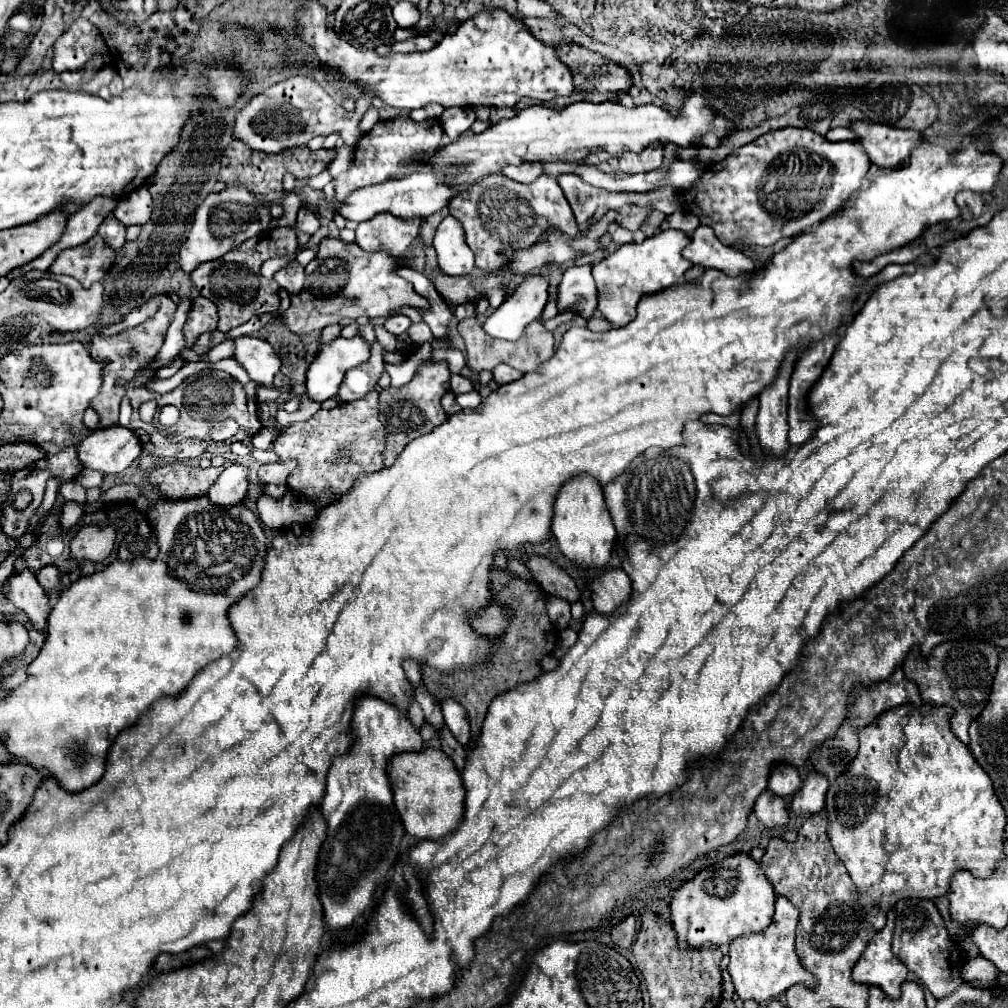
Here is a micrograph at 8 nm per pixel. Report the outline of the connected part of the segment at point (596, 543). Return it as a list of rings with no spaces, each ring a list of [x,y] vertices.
[[[580,475],[566,481],[554,503],[554,519],[552,533],[560,545],[560,551],[566,559],[570,559],[576,567],[604,567],[610,561],[616,529],[612,517],[604,503],[604,493],[600,483],[590,475]]]

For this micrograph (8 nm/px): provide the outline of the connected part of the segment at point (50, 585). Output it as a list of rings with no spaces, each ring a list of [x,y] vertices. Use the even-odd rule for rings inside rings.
[[[54,565],[42,567],[42,571],[38,571],[36,577],[46,591],[60,591],[62,589],[62,571]]]

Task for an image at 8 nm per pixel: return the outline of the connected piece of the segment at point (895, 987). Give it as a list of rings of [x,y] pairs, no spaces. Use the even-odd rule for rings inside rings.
[[[878,931],[868,943],[866,951],[852,969],[856,983],[878,985],[890,999],[898,999],[900,985],[906,981],[908,971],[892,951],[892,935]]]

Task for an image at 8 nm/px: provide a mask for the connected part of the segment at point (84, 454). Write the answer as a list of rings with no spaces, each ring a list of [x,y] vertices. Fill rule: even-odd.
[[[122,425],[98,429],[78,445],[78,459],[82,465],[102,471],[104,475],[122,473],[140,453],[142,443],[138,435]]]

